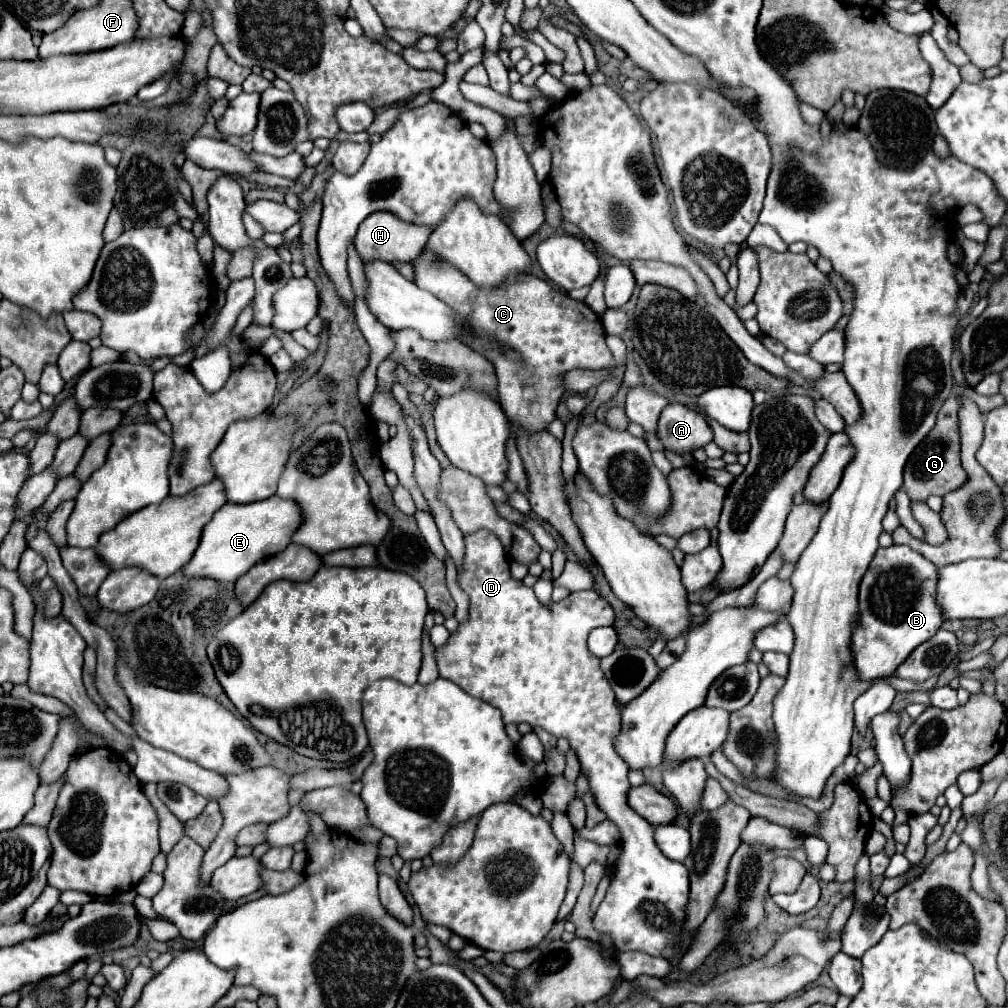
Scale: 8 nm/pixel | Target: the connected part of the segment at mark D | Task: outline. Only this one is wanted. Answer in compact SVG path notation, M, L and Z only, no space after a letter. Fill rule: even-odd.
M476 531L472 535L466 535L464 539L464 573L458 575L458 583L470 597L470 619L468 623L460 625L454 635L450 635L444 647L436 649L440 677L458 683L458 687L462 687L472 697L478 697L500 709L502 721L506 725L518 725L526 721L532 727L544 727L548 733L556 737L566 737L570 741L570 747L576 751L582 763L582 771L590 777L590 787L594 791L598 807L622 831L622 853L614 863L614 875L606 897L600 903L598 913L594 915L594 927L600 933L608 933L618 951L644 951L648 955L664 959L686 953L692 945L694 933L686 933L680 943L678 937L682 937L684 903L688 903L688 871L682 863L668 861L662 855L662 851L654 843L654 827L628 805L628 765L624 763L624 759L620 759L614 745L620 733L620 707L600 669L600 661L590 655L586 647L586 637L594 627L614 625L614 609L592 589L570 593L560 603L544 607L538 603L530 587L524 587L522 581L512 579L504 547L496 535L492 535L490 531Z

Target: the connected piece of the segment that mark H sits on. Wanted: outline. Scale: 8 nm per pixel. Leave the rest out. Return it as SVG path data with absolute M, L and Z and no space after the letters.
M384 211L384 213L372 213L360 223L354 243L364 263L376 261L376 259L382 259L386 263L394 263L394 261L410 263L426 247L430 233L432 233L430 227L418 227L414 223L404 223L402 219L396 219L396 215L390 215L388 211Z

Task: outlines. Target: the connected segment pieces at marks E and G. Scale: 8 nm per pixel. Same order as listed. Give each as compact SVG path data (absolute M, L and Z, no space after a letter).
M278 495L246 505L226 503L204 527L200 545L182 571L188 577L236 581L258 561L284 551L292 543L292 535L302 525L302 519L300 505L292 499L280 499Z
M948 397L944 407L940 409L934 429L912 451L904 467L904 489L912 501L926 501L930 495L944 497L946 493L964 485L966 473L960 465L960 431L958 431L958 419L956 419L958 409L960 409L960 399Z

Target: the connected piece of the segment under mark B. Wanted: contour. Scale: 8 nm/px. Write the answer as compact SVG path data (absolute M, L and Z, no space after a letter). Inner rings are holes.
M906 545L878 549L860 585L860 625L852 635L852 655L860 679L894 675L896 667L946 621L936 603L936 565Z

